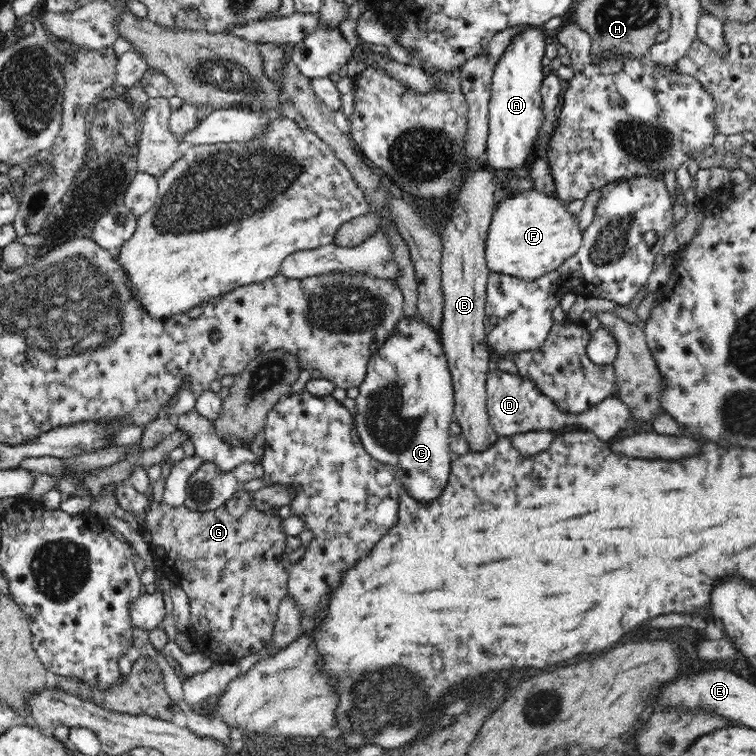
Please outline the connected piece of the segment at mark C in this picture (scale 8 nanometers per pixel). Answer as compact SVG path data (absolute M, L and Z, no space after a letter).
M420 314L405 316L396 322L386 342L369 358L366 376L360 386L352 414L360 443L374 460L393 466L396 476L418 502L436 500L450 474L454 454L450 448L449 428L455 422L454 389L448 359L438 330L434 330Z

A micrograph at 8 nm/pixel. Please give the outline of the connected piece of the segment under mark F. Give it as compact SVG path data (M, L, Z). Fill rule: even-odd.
M537 190L516 192L513 196L500 200L493 214L485 242L485 259L491 272L500 272L524 280L536 280L564 264L566 259L574 256L581 247L583 231L578 226L578 217L570 214L568 204L556 195Z

